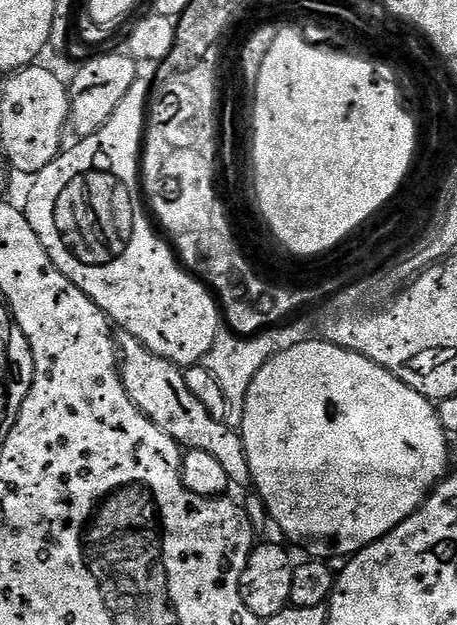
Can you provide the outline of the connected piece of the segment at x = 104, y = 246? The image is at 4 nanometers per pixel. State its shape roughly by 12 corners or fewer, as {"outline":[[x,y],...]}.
{"outline":[[150,80],[32,176],[59,273],[148,351],[200,364],[223,315],[149,224]]}

